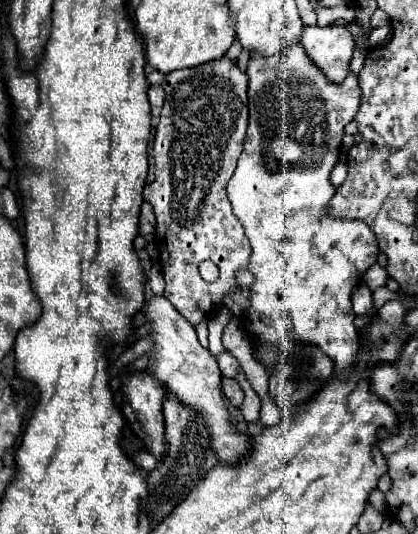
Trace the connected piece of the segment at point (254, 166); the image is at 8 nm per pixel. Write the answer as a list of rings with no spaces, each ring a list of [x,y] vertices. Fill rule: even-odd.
[[[301,45],[295,47],[291,55],[251,59],[247,77],[249,127],[235,175],[227,185],[227,197],[233,203],[233,211],[241,219],[253,249],[251,273],[255,275],[255,283],[251,285],[251,307],[247,315],[241,317],[241,327],[257,337],[257,341],[267,341],[261,343],[263,363],[267,367],[279,363],[283,355],[289,355],[289,343],[303,341],[323,347],[323,351],[335,361],[335,375],[349,377],[361,349],[359,333],[353,325],[355,313],[351,307],[351,293],[353,287],[363,281],[367,269],[377,263],[379,243],[365,223],[331,219],[323,211],[335,195],[329,175],[339,157],[341,139],[345,135],[343,127],[359,109],[359,81],[349,73],[341,85],[327,83],[319,71],[309,67]]]

